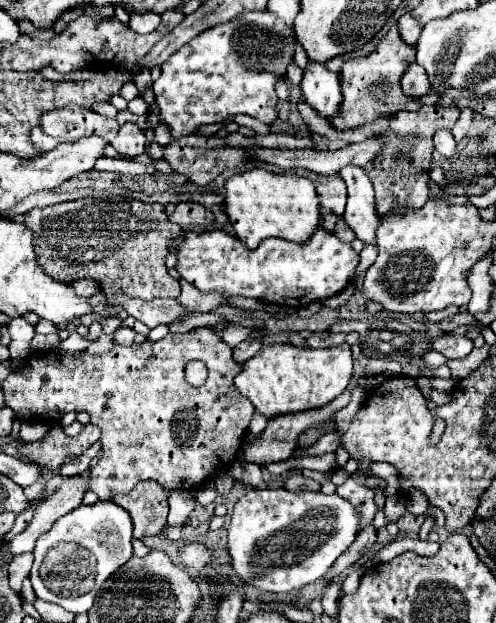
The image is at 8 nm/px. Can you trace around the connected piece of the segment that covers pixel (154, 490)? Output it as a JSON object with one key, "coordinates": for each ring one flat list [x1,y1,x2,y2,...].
{"coordinates":[[140,482,128,496,116,496,112,502,132,514,134,538,154,536,158,530,166,528,168,498,158,482]]}

